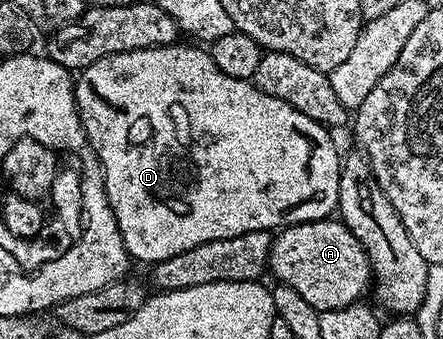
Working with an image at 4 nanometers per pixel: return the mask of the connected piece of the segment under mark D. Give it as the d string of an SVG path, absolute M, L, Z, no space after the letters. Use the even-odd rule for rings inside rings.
M178 41L166 47L148 47L127 53L115 53L95 61L90 67L85 67L75 79L73 92L77 112L85 130L85 142L101 162L105 174L107 201L119 225L123 245L129 251L130 260L137 262L138 259L146 265L158 263L167 257L175 257L175 253L183 253L187 249L195 249L195 245L203 245L203 241L239 237L252 231L272 232L277 228L289 227L293 223L327 219L337 211L343 159L340 154L337 156L337 147L329 136L332 135L330 128L311 121L311 117L299 113L299 109L287 105L287 101L279 101L279 97L263 93L250 80L227 77L227 73L223 73L219 65L215 65L204 46L193 46L197 47L188 47L184 41Z

